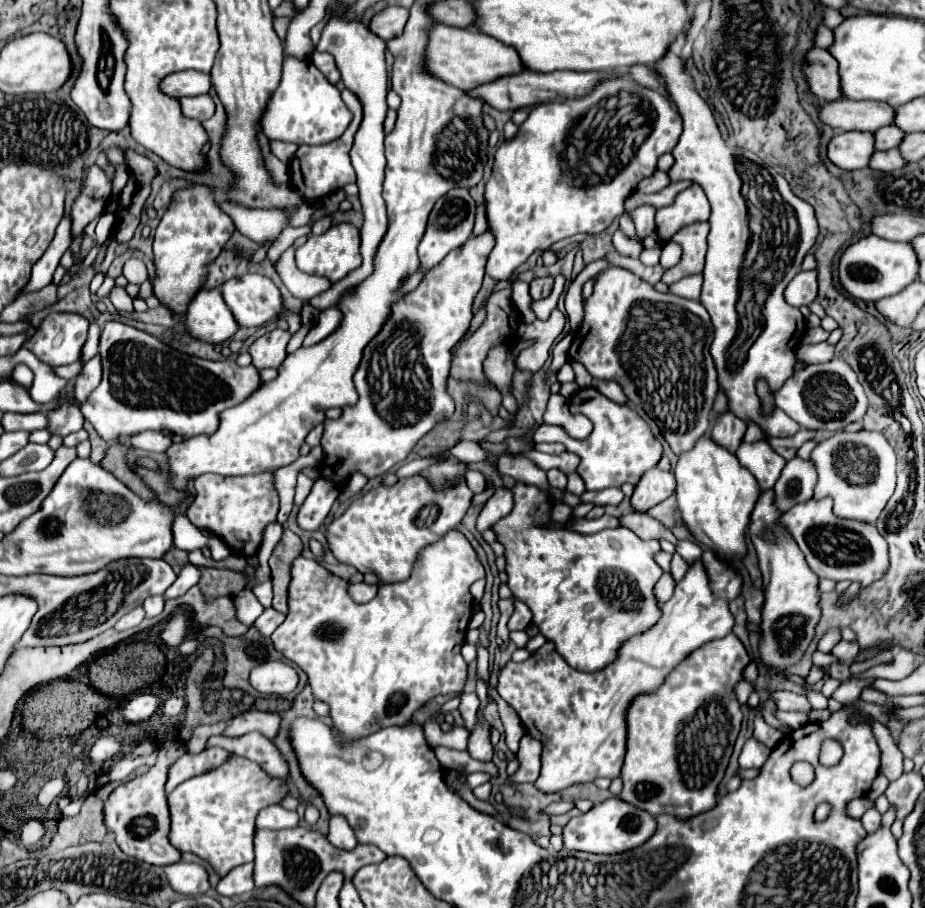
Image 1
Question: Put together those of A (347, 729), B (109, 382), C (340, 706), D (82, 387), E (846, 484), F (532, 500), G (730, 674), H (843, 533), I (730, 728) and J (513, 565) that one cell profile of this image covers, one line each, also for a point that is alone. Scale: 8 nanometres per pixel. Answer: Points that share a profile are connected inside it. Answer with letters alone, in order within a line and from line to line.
A C
B
D
E
F J
G I
H

